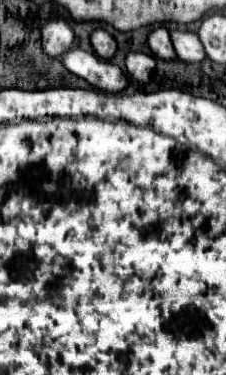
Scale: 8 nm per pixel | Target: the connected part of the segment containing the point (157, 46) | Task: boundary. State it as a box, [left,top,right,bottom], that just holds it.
[149,28,177,62]

